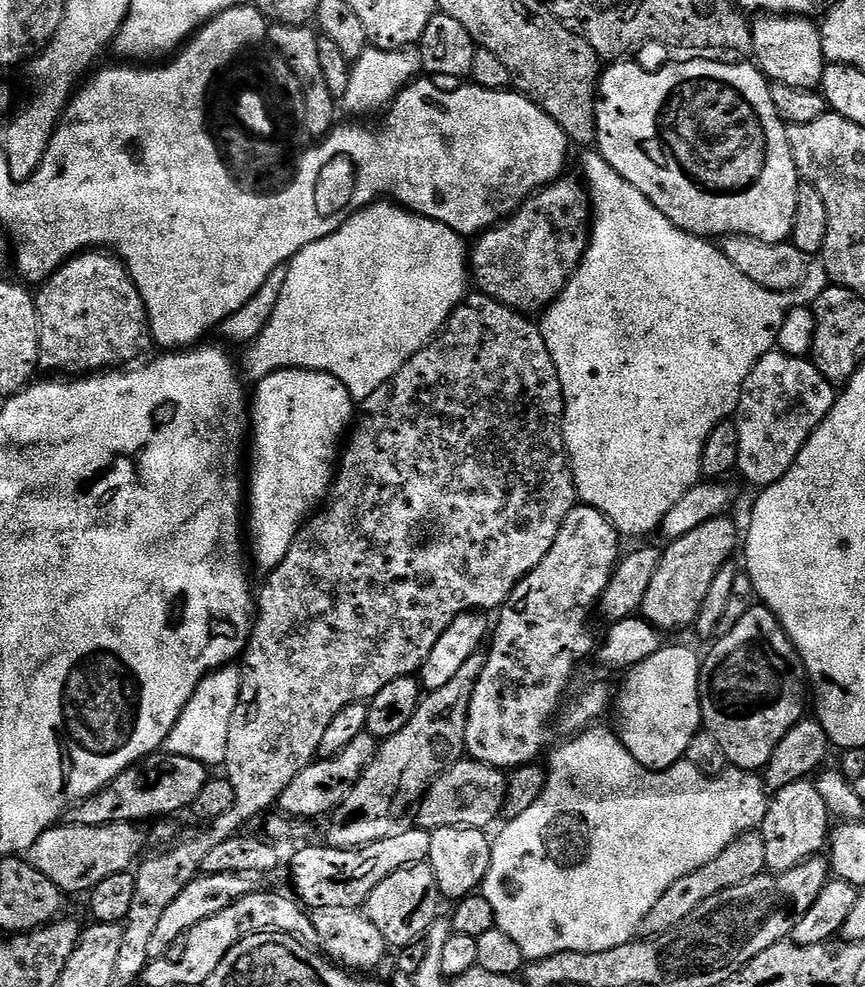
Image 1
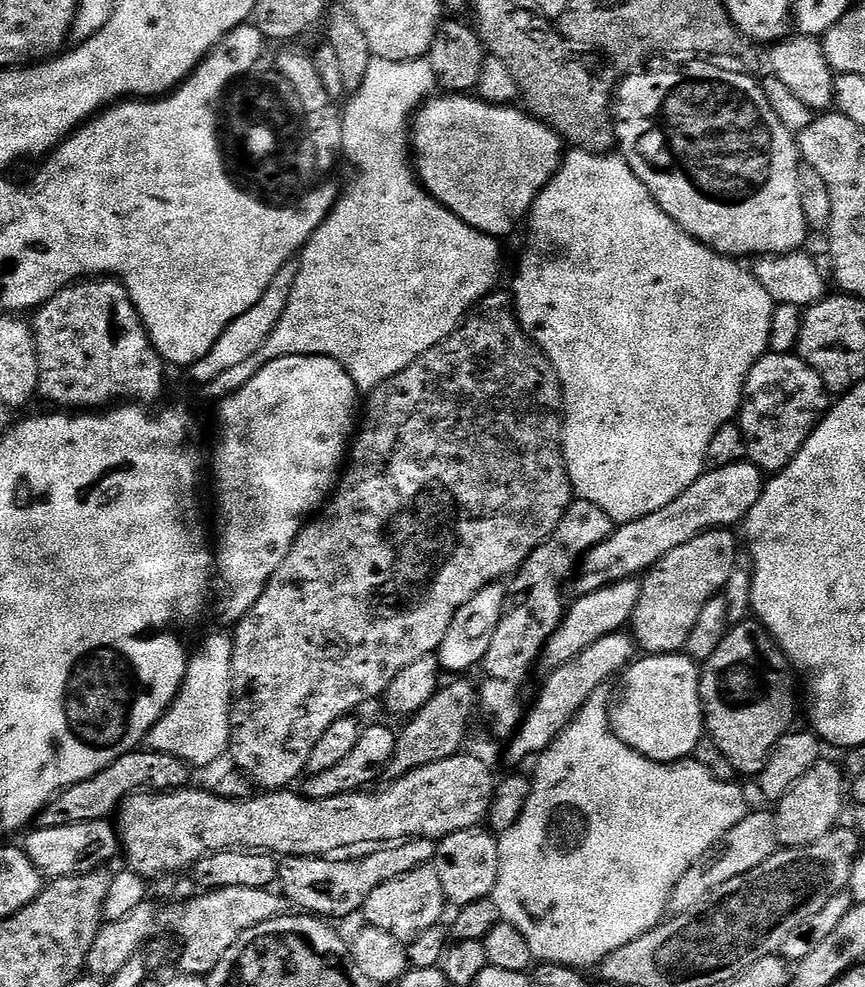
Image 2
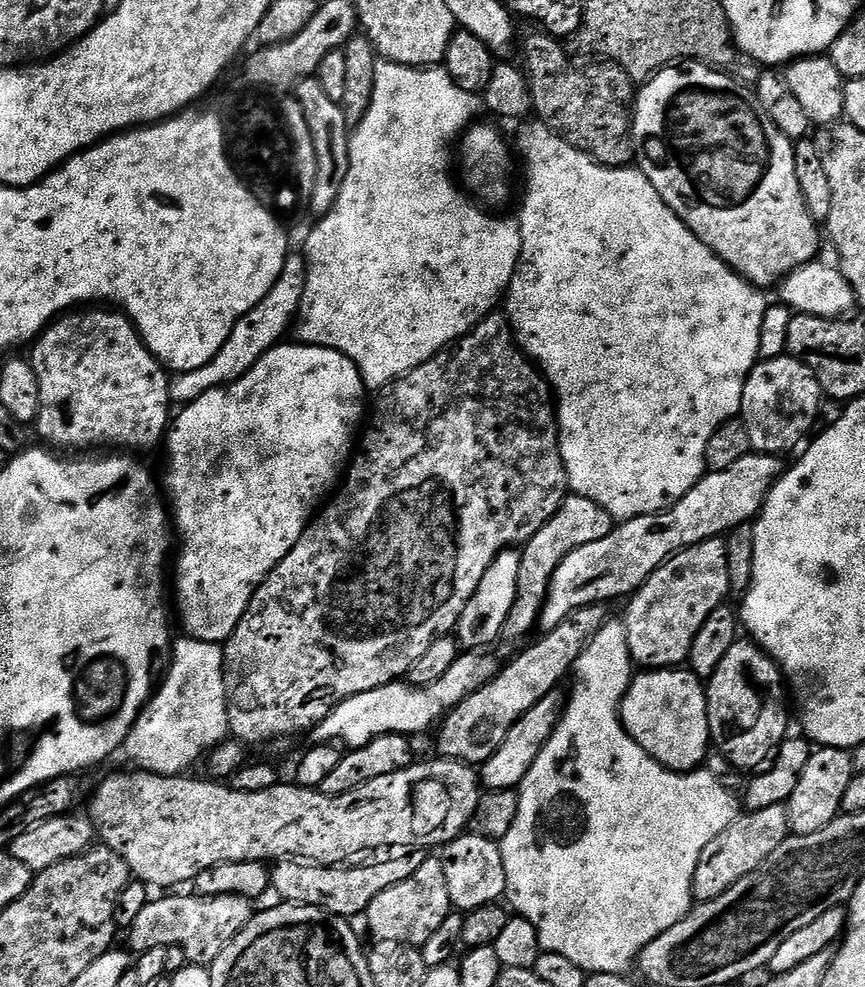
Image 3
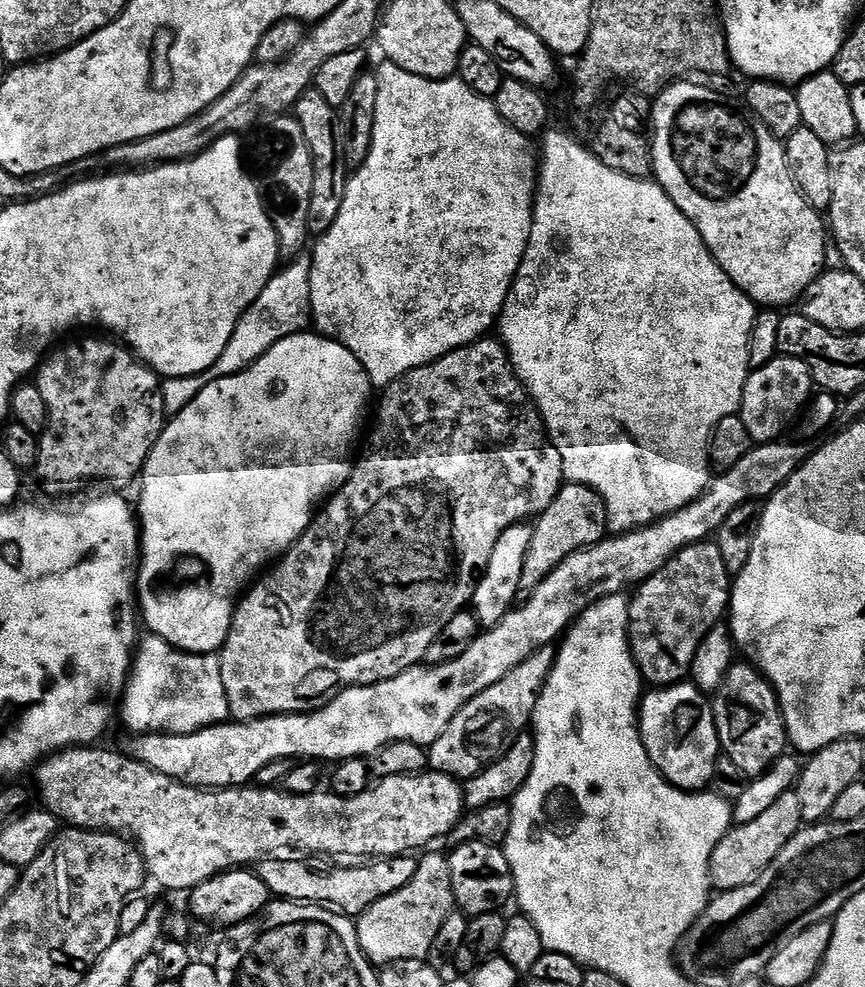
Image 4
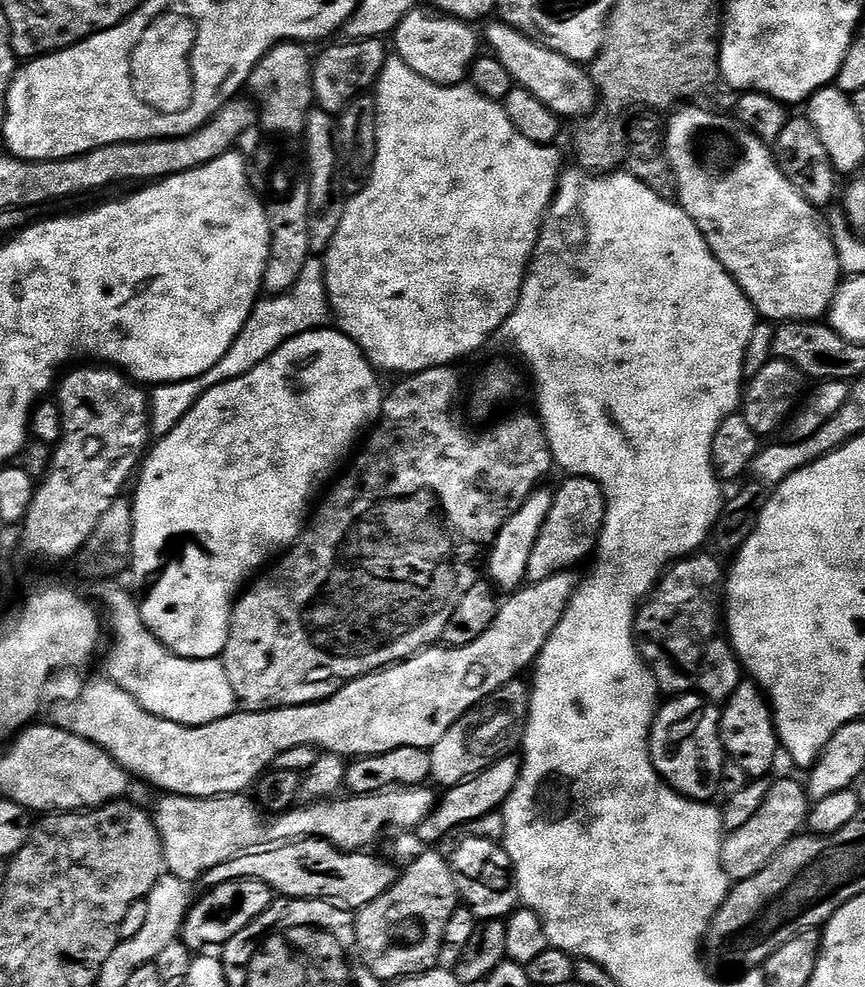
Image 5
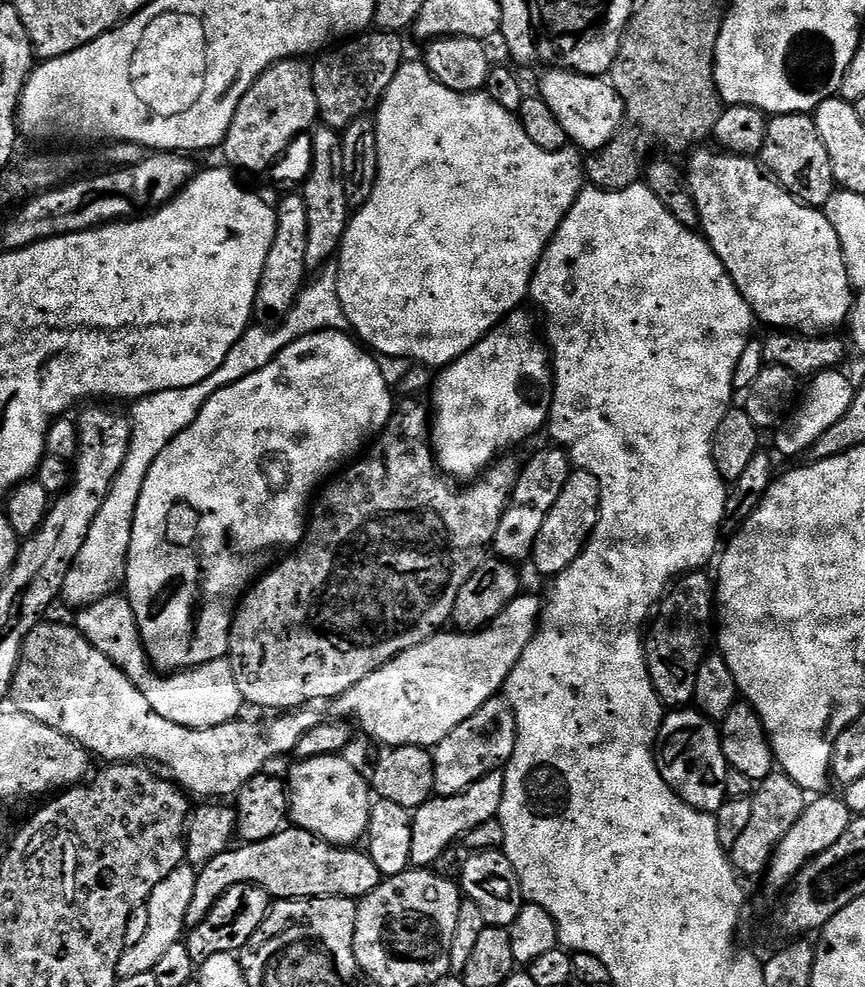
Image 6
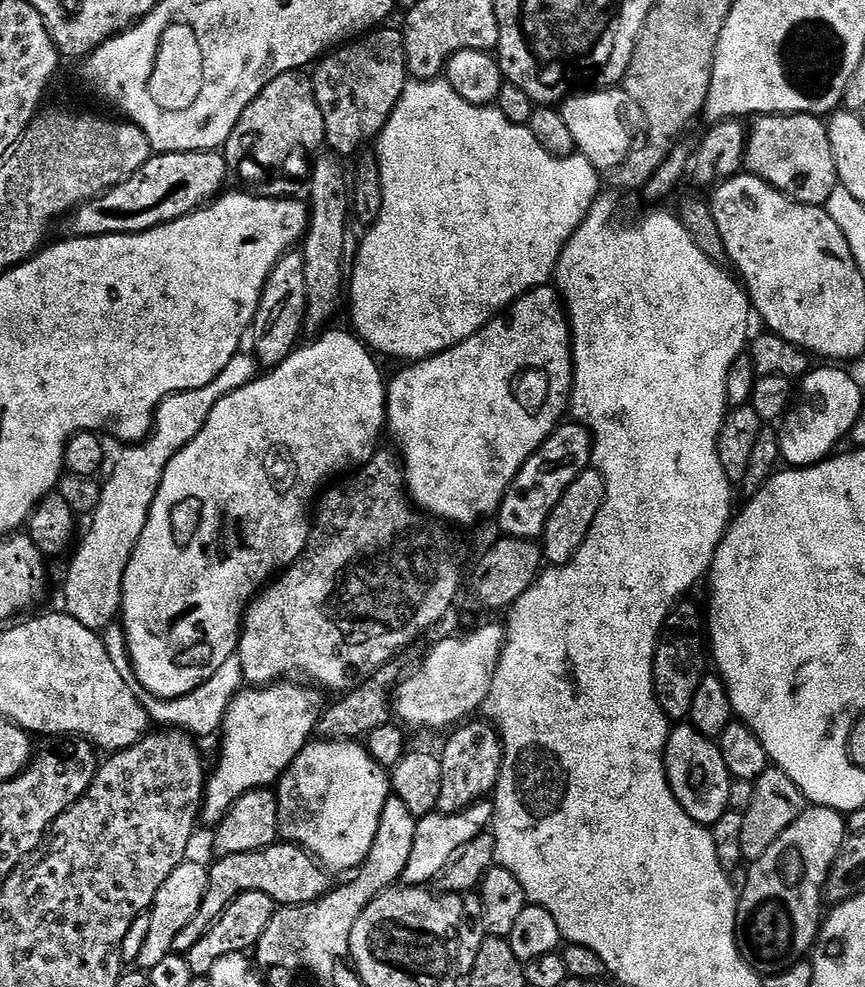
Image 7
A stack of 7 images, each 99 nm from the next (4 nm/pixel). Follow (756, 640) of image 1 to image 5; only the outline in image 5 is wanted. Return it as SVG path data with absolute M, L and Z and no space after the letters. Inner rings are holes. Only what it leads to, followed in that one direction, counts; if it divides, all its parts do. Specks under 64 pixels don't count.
M741 682L734 694L722 705L720 713L720 741L724 743L727 759L733 760L749 778L764 778L776 764L776 751L782 745L776 735L776 721L761 689L752 682Z

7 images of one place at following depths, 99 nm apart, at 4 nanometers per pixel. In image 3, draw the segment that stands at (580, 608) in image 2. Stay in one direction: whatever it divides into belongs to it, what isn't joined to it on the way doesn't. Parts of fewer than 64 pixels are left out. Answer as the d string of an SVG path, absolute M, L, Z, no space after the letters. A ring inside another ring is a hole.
M591 604L582 610L574 610L566 619L558 622L554 630L537 635L529 648L521 650L517 660L510 661L505 668L503 665L490 683L470 694L444 717L436 738L436 748L440 751L437 753L443 759L457 760L463 764L479 766L486 763L498 746L506 742L510 726L514 726L514 722L518 722L526 710L538 706L546 694L557 691L567 676L569 679L584 647L609 620L610 612L606 609L604 604Z

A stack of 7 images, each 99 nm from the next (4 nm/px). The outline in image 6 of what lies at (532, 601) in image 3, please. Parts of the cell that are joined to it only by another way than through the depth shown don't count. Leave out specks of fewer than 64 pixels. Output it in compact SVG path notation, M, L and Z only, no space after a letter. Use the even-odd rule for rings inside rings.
M574 470L568 475L566 486L562 486L562 494L558 494L558 502L554 502L550 514L546 514L546 522L542 522L542 530L538 530L538 538L534 538L530 564L533 564L542 575L554 578L574 562L588 545L588 539L594 534L594 526L598 526L600 517L600 483L594 474L583 470Z

